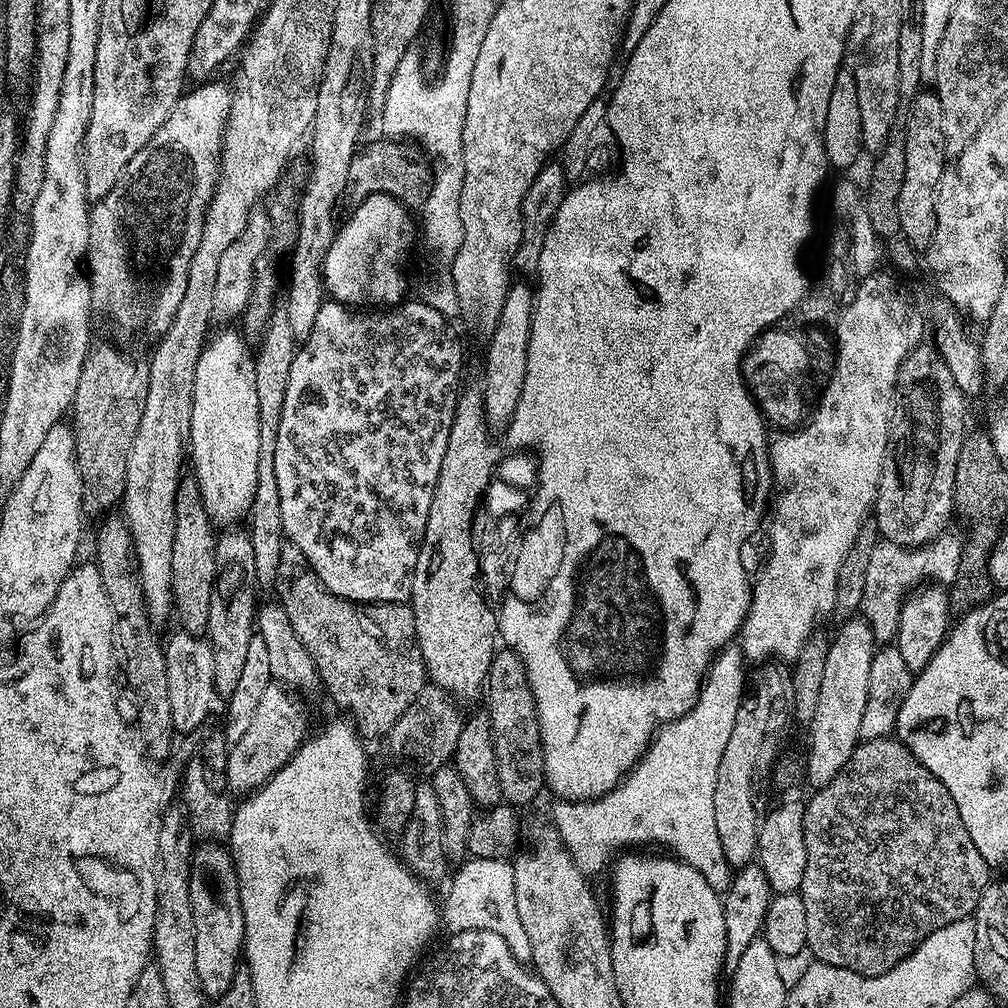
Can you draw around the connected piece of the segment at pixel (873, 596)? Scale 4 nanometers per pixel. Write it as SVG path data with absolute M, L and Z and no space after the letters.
M941 534L937 536L935 540L930 541L929 544L923 544L921 548L903 548L902 546L898 546L897 544L891 544L891 542L883 538L877 539L874 550L870 550L870 562L868 563L866 569L866 590L862 590L862 602L860 603L860 612L862 613L863 619L868 621L868 625L870 625L872 628L872 635L876 637L877 641L895 641L896 635L898 634L898 626L900 625L900 616L904 612L904 601L909 599L910 593L913 590L919 589L921 587L921 585L919 586L919 584L922 583L923 580L932 580L928 582L935 582L940 586L950 586L958 578L958 562L960 561L960 545L962 543L962 540L959 535L957 537L948 535L949 534Z

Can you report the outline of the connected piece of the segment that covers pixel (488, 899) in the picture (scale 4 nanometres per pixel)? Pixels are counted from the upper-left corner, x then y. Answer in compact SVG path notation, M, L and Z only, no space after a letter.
M468 858L457 868L460 869L457 870L456 877L454 877L455 872L451 877L451 880L453 879L452 889L449 890L448 897L444 900L444 908L442 904L443 927L445 924L449 933L465 932L471 928L496 932L498 938L502 938L502 942L506 942L506 946L510 946L510 954L514 954L514 958L518 958L521 962L531 961L530 938L522 926L522 918L518 918L518 902L514 902L514 870L512 864L504 858L499 860L494 858Z

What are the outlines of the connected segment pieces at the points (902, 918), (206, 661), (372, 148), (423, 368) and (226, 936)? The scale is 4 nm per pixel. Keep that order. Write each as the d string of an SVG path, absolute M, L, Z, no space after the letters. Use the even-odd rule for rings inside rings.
M886 736L857 744L846 766L834 774L830 783L819 785L813 792L816 793L804 804L806 874L802 874L798 891L802 906L806 906L806 948L819 963L845 968L863 976L881 976L905 960L927 936L934 934L934 930L942 930L942 926L950 926L950 922L969 919L975 913L984 889L990 883L989 866L970 839L966 822L962 822L962 814L958 814L958 806L954 806L954 798L950 798L950 790L946 790L946 786L942 786L942 782L922 766L922 762L918 762L907 744Z
M176 631L164 644L167 690L170 693L170 714L177 733L184 734L201 726L212 704L218 700L214 684L214 662L209 643L200 636Z
M404 138L379 139L373 144L365 143L353 156L350 170L346 174L343 199L349 200L349 205L355 206L361 204L370 194L384 192L387 196L399 200L409 210L423 209L432 189L434 175L433 165L424 149L419 144Z
M325 299L323 306L318 310L318 315L314 318L314 330L310 331L310 336L296 349L296 357L290 366L290 382L286 382L286 402L282 406L282 422L279 426L278 446L276 448L284 448L284 456L288 456L288 472L296 472L296 480L300 480L300 484L296 484L296 488L288 488L288 500L292 500L292 504L304 504L304 512L296 512L296 516L292 516L292 512L288 512L288 528L284 534L291 543L298 546L298 550L302 550L302 554L306 554L309 565L314 566L316 577L323 582L328 591L357 602L403 604L411 601L412 572L418 562L420 543L426 534L426 518L430 518L430 502L434 498L434 486L438 482L438 470L442 470L442 457L446 455L446 442L450 442L450 426L456 417L456 401L462 391L460 371L464 368L464 352L460 349L455 334L448 329L449 317L444 316L438 310L434 310L434 306L426 306L419 302L408 303L401 302L387 310L353 310L338 300ZM308 540L316 540L316 544L328 544L328 548L308 548Z
M200 842L192 849L190 906L194 910L194 966L205 997L219 998L230 990L244 950L244 919L238 874L232 853L223 843Z

